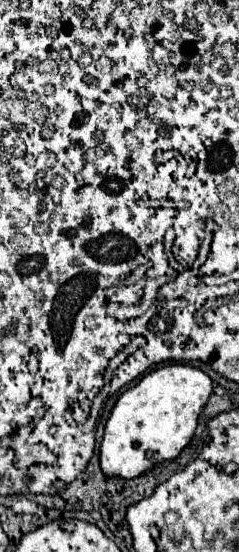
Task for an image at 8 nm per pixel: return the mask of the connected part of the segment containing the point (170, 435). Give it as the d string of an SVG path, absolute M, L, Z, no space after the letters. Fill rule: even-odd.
M165 365L147 373L135 387L127 389L115 403L101 441L101 469L107 477L139 477L155 463L175 459L193 439L199 415L213 391L207 373L191 365ZM151 451L151 459L147 459Z

